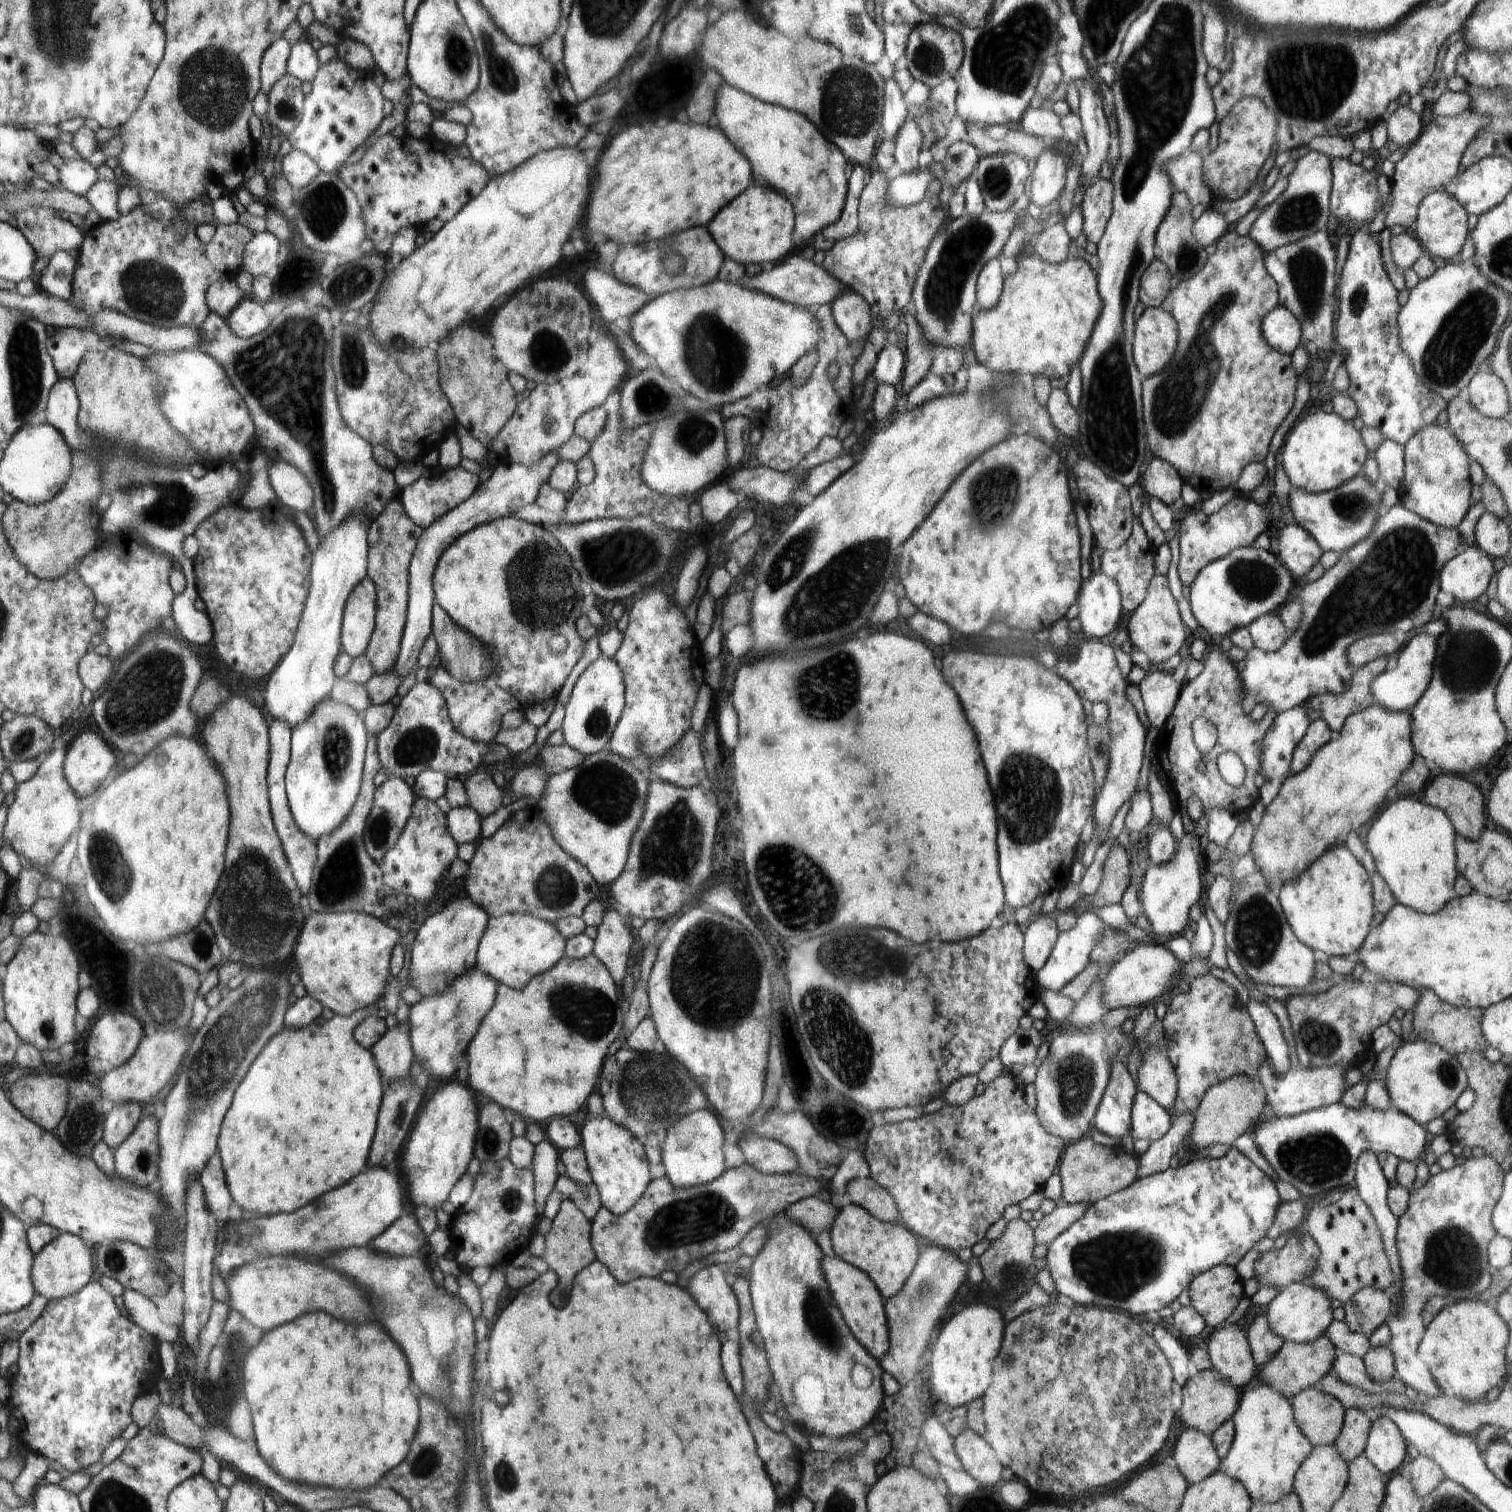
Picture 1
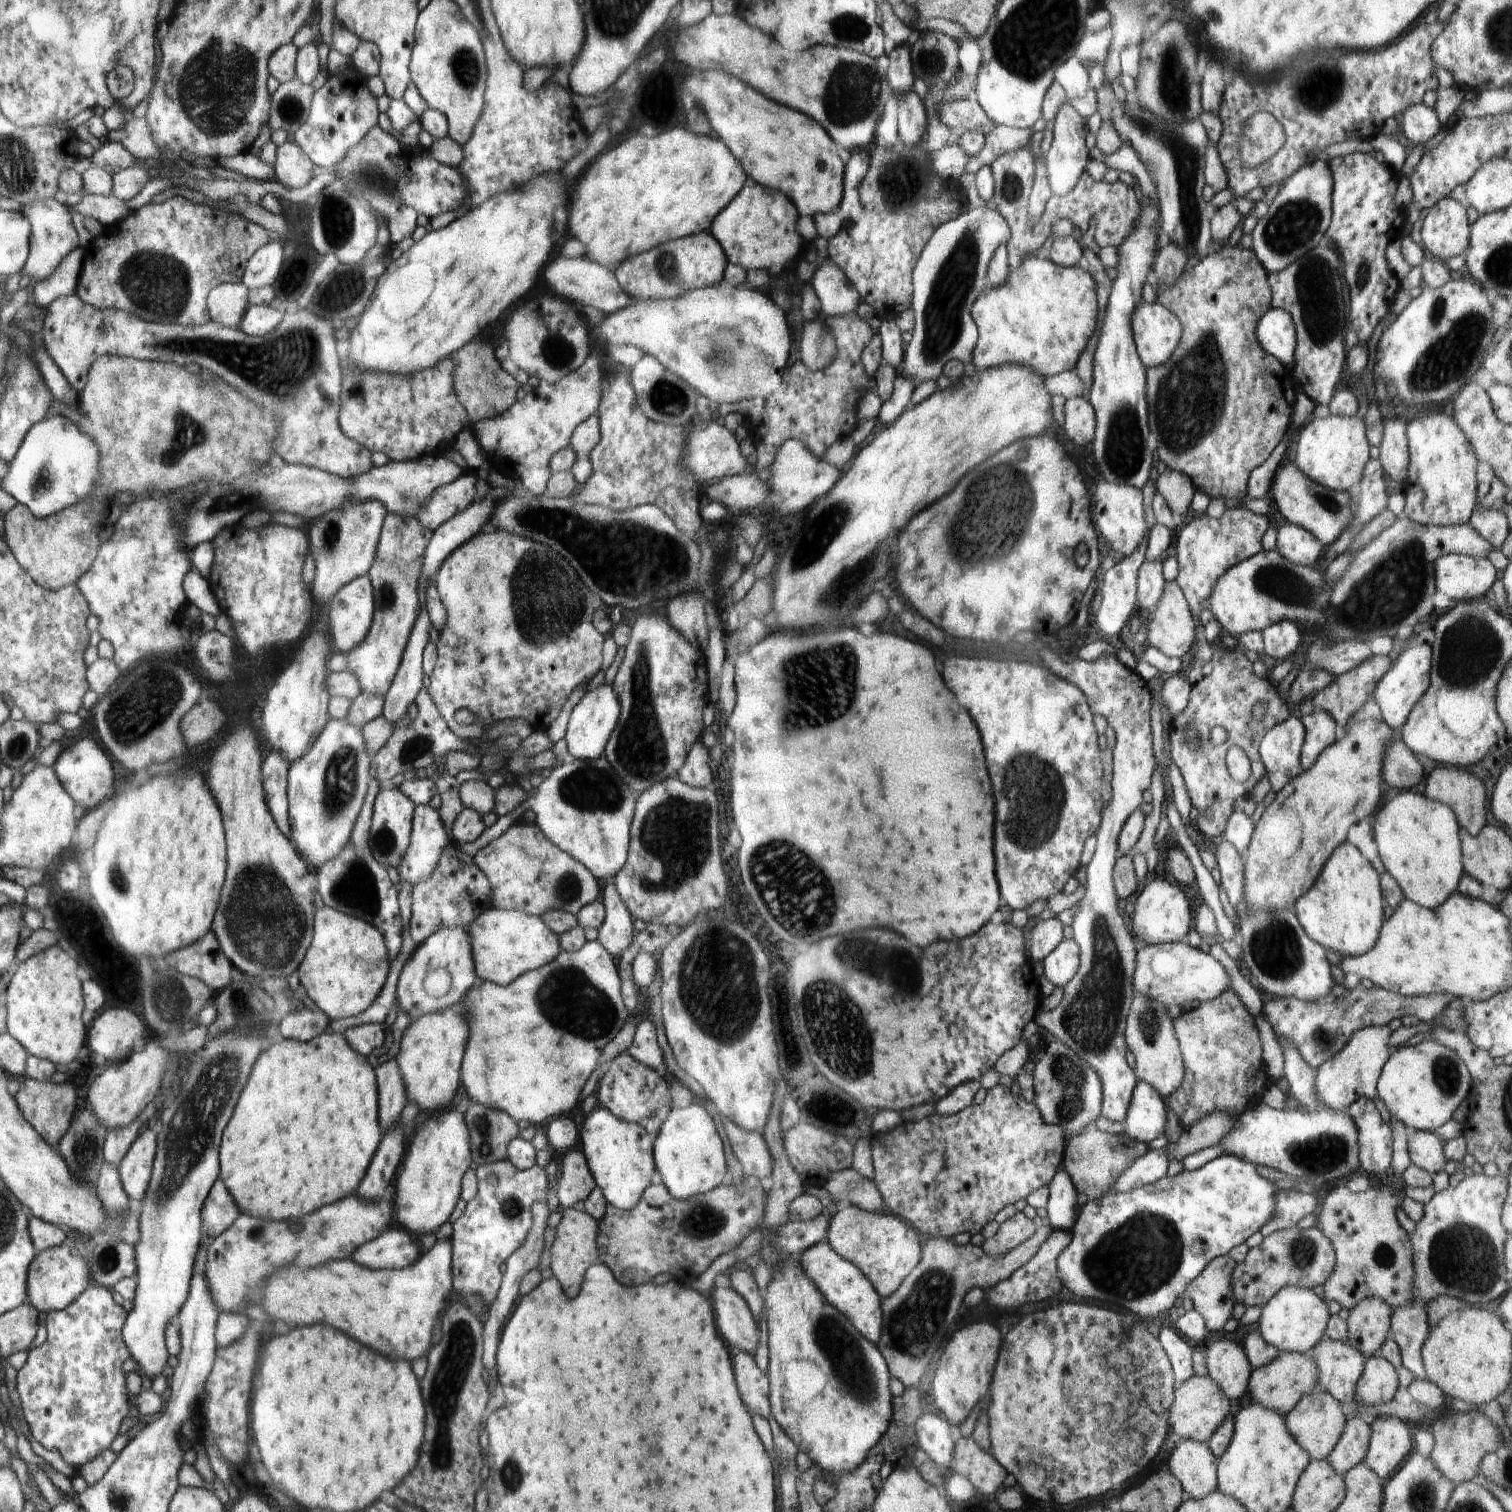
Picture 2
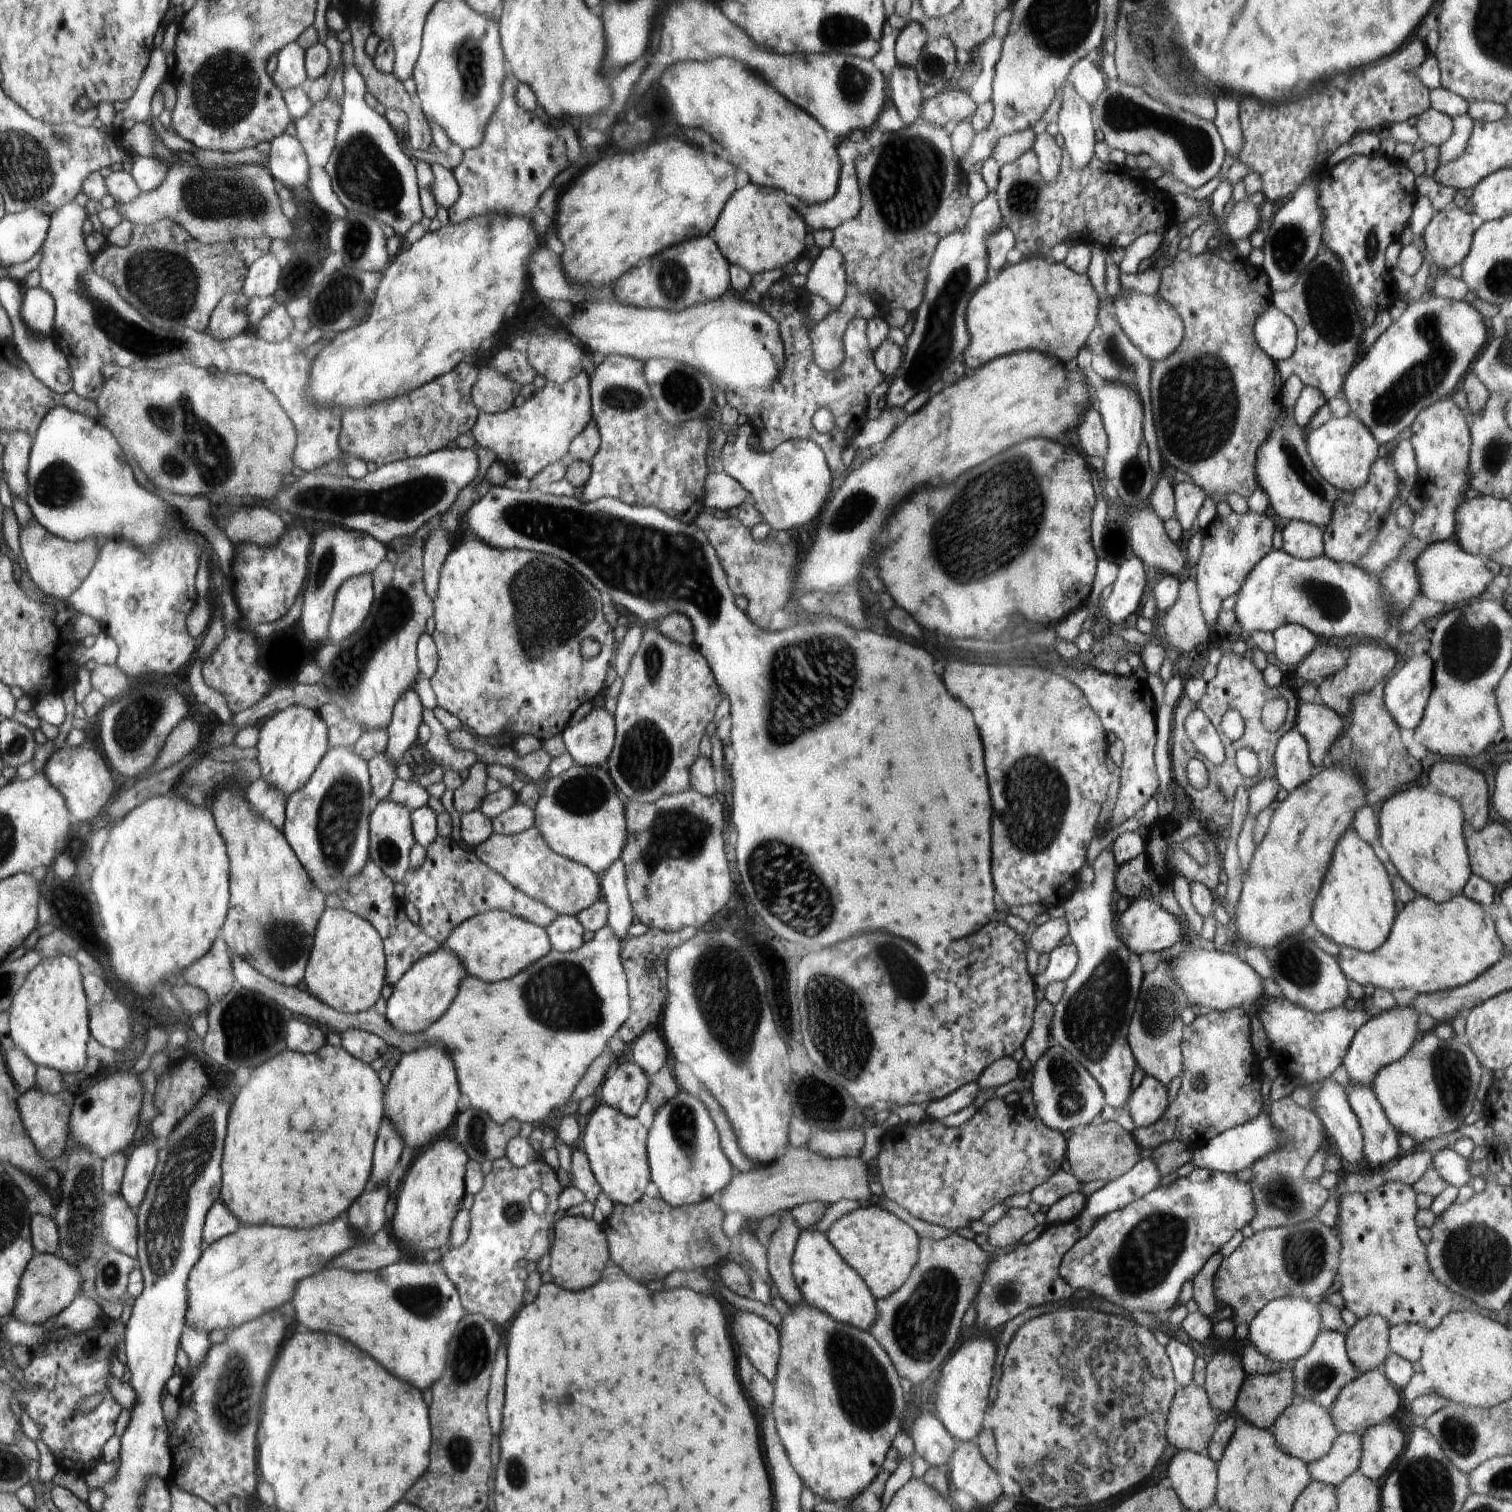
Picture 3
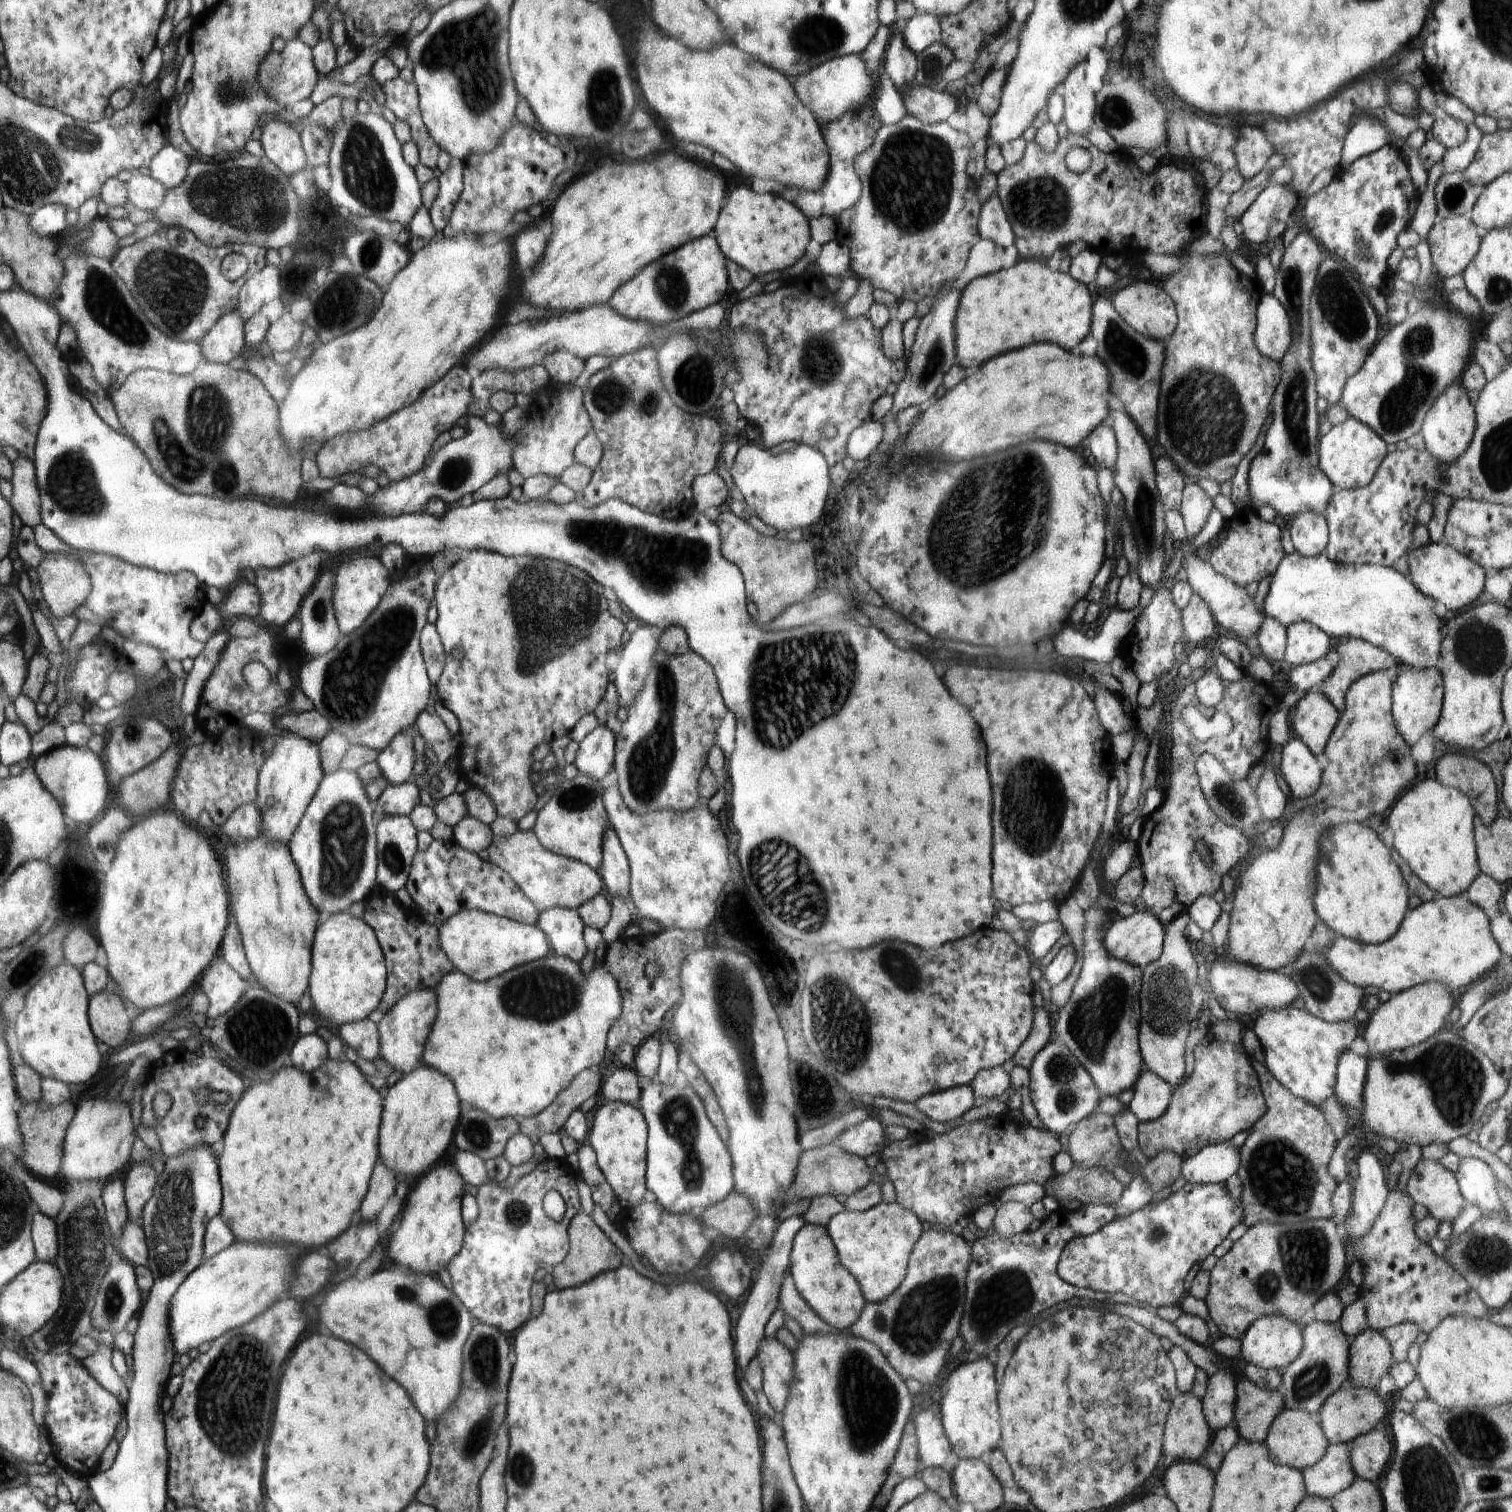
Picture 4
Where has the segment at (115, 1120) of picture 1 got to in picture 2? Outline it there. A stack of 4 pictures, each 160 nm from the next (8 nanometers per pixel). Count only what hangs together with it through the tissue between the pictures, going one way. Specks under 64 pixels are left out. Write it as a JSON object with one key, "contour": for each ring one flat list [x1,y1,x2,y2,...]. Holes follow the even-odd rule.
{"contour":[[148,1105,147,1109,143,1111,132,1122,131,1126,126,1126,126,1128,112,1128,108,1130,107,1143,104,1146,104,1155,107,1157,105,1161,108,1164,112,1164,114,1168,118,1169,118,1164,122,1162,122,1158,126,1156,126,1152,132,1146,132,1142,138,1137,138,1130,142,1124,150,1120,155,1113,155,1107]]}

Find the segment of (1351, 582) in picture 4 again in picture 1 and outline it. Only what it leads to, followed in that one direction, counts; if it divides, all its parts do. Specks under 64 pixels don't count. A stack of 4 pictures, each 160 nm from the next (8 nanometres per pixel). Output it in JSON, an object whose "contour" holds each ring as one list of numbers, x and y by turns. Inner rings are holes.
{"contour":[[1242,547,1205,566,1190,586,1188,601,1192,614,1210,636,1226,636,1265,614,1276,614,1278,608,1292,597,1293,577,1268,550]]}

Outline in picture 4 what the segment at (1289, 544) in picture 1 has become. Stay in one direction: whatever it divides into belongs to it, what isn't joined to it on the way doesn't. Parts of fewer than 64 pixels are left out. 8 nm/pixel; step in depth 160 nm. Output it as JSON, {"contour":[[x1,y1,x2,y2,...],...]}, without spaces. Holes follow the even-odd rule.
{"contour":[[1303,512,1296,515,1291,527,1291,540,1296,552,1305,557,1317,557,1325,552,1329,528,1324,512]]}

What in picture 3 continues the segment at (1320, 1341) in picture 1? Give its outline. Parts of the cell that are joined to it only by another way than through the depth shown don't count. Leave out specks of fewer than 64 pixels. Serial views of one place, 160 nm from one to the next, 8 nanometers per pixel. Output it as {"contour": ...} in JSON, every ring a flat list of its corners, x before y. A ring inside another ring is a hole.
{"contour":[[1285,1364,1277,1373,1248,1375,1242,1386,1235,1404,1234,1415,1242,1417,1247,1423,1271,1431,1276,1419,1291,1405,1295,1399,1295,1378,1291,1364]]}

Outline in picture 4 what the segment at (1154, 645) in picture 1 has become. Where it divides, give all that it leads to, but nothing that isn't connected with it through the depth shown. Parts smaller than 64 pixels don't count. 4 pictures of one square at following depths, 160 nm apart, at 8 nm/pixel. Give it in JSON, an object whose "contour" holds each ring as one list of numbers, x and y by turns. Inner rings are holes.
{"contour":[[1193,592,1190,602,1181,610,1184,640,1188,646,1203,645,1210,636,1216,635,1216,622,1205,600]]}

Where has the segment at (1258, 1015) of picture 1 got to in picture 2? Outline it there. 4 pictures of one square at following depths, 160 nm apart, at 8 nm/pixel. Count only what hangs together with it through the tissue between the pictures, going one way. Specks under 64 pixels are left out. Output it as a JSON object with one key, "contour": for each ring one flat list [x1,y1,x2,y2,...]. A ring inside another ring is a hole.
{"contour":[[1276,1038,1282,1050,1283,1076,1288,1082,1290,1093,1298,1099,1302,1108,1319,1110,1320,1100,1314,1090,1316,1080,1316,1069,1310,1068,1298,1053,1296,1046,1288,1040]]}

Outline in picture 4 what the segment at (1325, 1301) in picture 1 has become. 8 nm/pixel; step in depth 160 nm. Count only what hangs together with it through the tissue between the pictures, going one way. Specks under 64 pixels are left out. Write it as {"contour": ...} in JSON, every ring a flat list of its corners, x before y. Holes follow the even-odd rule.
{"contour":[[1284,1313,1256,1319,1241,1338,1239,1359,1244,1364,1250,1363,1263,1369,1278,1369,1284,1372,1300,1354,1303,1345,1301,1332,1305,1322,1290,1321]]}

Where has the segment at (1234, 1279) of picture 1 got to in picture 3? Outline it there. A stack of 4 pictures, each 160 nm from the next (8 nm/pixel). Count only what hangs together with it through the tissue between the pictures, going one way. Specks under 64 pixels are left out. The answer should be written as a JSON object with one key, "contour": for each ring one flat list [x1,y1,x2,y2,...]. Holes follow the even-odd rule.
{"contour":[[1220,1252,1213,1254,1191,1278,1193,1282,1193,1299,1197,1302,1199,1311,1205,1317,1218,1312,1213,1282,1223,1258,1224,1256]]}

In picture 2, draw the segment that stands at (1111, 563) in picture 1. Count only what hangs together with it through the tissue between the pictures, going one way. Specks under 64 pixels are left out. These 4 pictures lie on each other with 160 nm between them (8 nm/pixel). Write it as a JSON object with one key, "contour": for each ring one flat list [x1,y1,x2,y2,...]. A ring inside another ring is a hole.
{"contour":[[1162,558,1146,560,1136,574,1136,606,1138,610,1154,610,1166,581,1162,573]]}

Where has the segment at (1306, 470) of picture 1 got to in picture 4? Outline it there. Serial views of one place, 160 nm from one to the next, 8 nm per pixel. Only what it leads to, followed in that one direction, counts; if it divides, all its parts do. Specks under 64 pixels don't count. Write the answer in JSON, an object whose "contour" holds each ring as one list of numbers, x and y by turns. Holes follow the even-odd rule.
{"contour":[[1348,417,1342,424,1333,426,1317,444,1319,465,1334,488,1354,490,1365,487,1377,474,1380,463,1388,454,1386,442,1374,430,1355,418]]}

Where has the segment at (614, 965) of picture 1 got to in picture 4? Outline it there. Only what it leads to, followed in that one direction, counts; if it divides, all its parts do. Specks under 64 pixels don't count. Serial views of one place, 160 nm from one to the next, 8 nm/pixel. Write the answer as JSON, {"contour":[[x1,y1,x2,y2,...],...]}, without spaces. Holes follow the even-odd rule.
{"contour":[[611,826,604,838,603,846,603,860,602,866,600,866,600,874,603,874,604,884,608,887,606,896,608,898,620,895,625,901,629,898,631,892,630,880,631,880,631,869,630,863,628,862,627,854,624,852,623,846,621,845,619,835,616,834,614,827]]}

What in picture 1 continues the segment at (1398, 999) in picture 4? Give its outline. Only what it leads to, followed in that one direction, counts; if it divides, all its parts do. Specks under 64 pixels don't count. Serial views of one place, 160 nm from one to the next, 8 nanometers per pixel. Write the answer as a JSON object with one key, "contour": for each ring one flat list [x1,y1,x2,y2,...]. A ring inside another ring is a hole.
{"contour":[[1264,1063,1259,1078,1266,1093,1268,1102,1266,1117,1285,1117,1297,1115,1312,1109,1327,1107,1334,1103,1340,1103,1343,1092,1346,1092,1346,1074,1348,1070,1342,1065,1316,1067,1315,1069,1304,1068,1296,1065,1283,1075,1271,1073,1267,1063]]}

